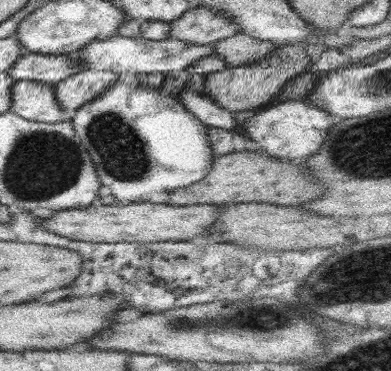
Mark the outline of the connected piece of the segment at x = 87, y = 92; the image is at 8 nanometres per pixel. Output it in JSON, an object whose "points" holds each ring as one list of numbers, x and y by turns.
{"points":[[83,69,54,84,54,92,59,107,75,110,90,102,116,82,117,73,106,70]]}

